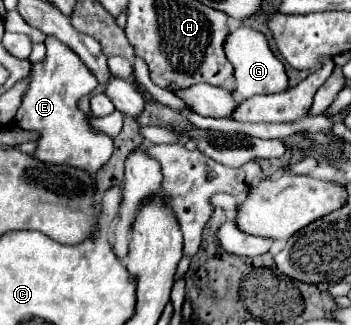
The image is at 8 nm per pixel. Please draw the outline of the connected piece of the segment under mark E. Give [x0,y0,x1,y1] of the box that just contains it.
[16,36,114,174]

